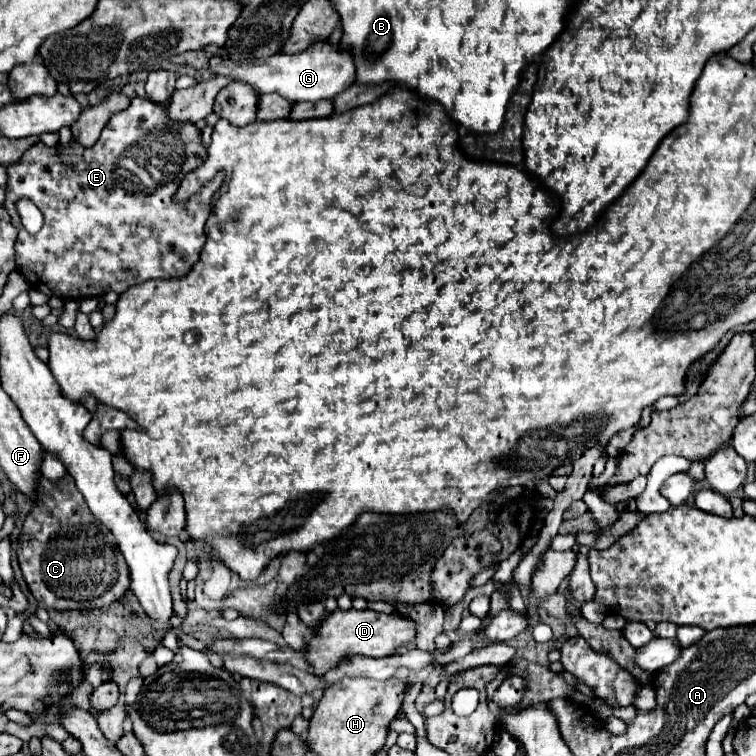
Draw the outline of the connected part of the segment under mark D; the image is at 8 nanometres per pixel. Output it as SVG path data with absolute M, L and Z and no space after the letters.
M333 611L321 627L315 631L315 637L307 645L307 661L313 667L313 673L323 677L327 671L335 669L341 657L347 655L367 655L367 657L385 657L395 653L399 647L409 645L417 637L417 623L403 615L387 615L377 611Z

